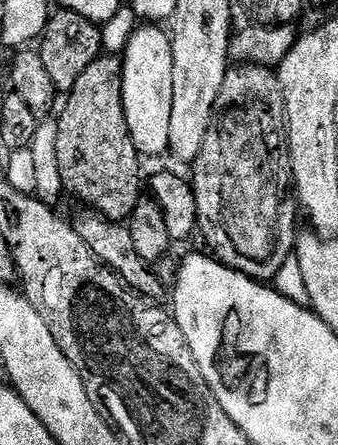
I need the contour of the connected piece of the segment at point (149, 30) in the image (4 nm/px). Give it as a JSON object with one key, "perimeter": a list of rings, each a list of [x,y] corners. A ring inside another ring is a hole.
{"perimeter":[[[147,22],[127,40],[123,62],[125,122],[140,157],[159,156],[169,149],[169,121],[173,118],[173,54],[171,38],[158,23]]]}

